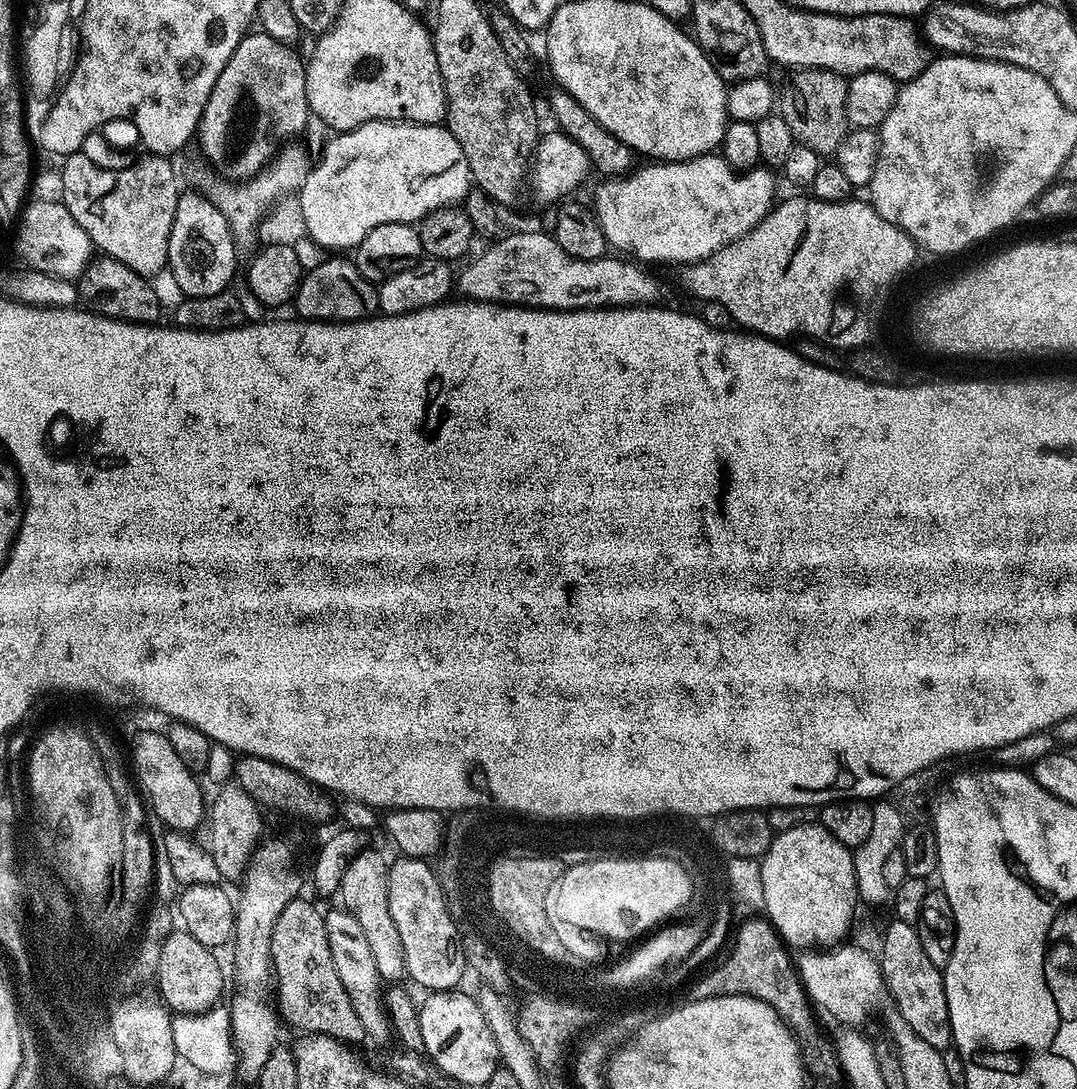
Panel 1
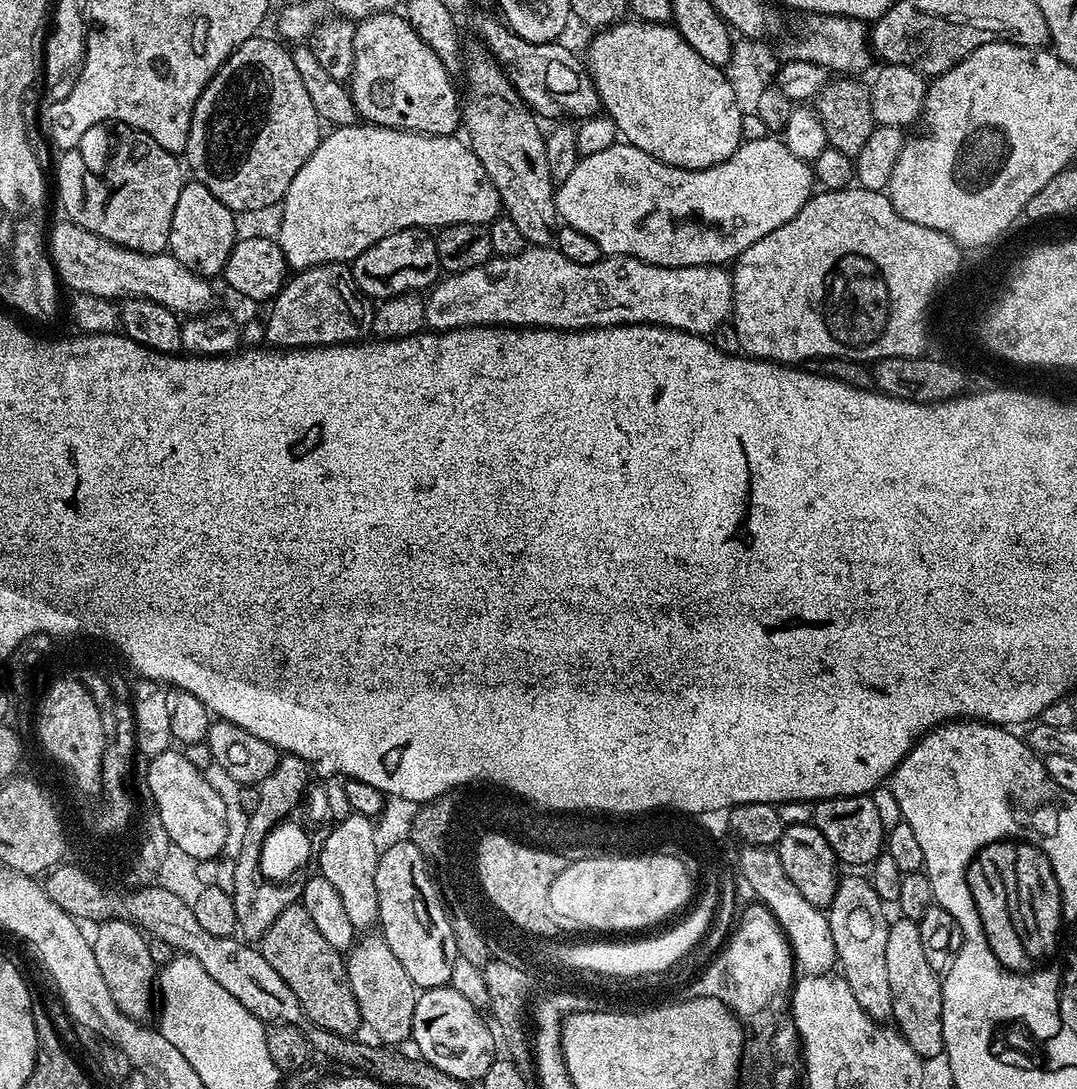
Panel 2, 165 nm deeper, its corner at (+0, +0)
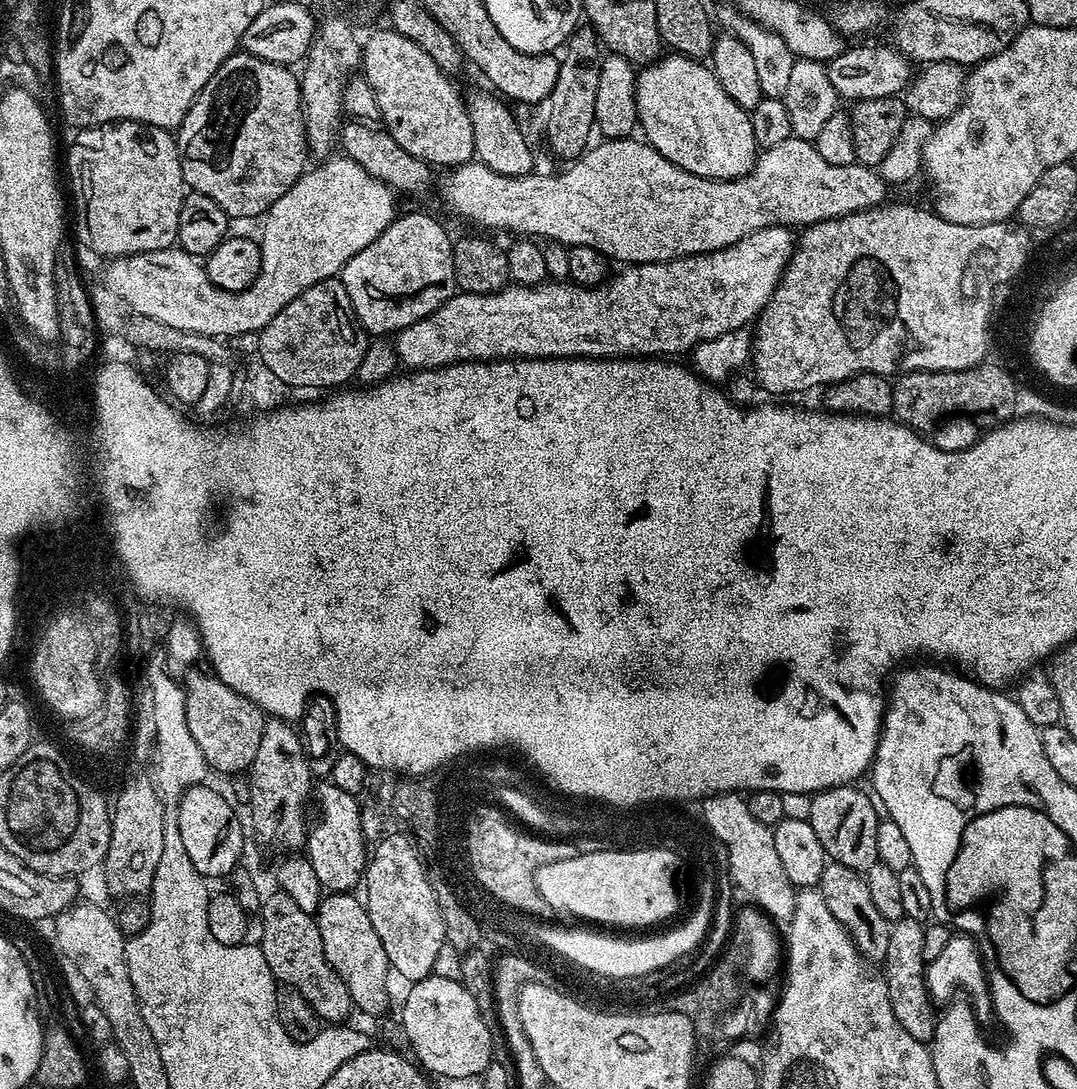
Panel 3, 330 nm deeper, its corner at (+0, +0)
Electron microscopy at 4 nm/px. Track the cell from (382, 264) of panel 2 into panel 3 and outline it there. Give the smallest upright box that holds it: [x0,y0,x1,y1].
[338,212,458,338]

